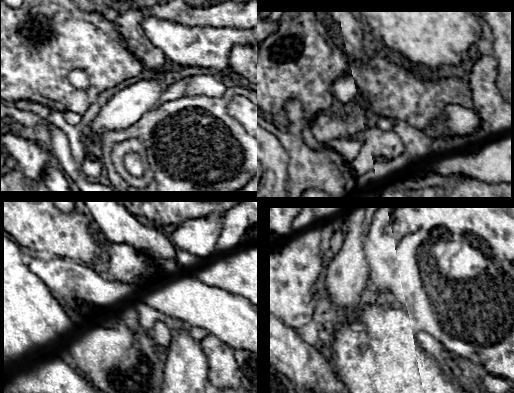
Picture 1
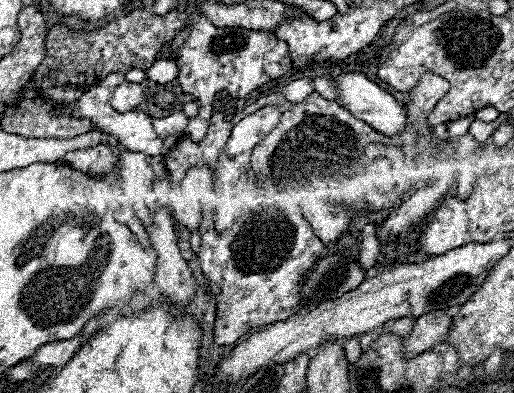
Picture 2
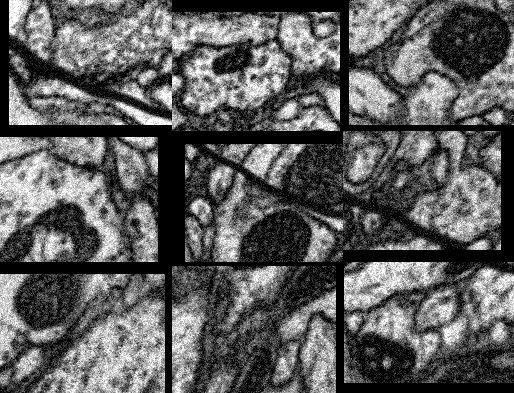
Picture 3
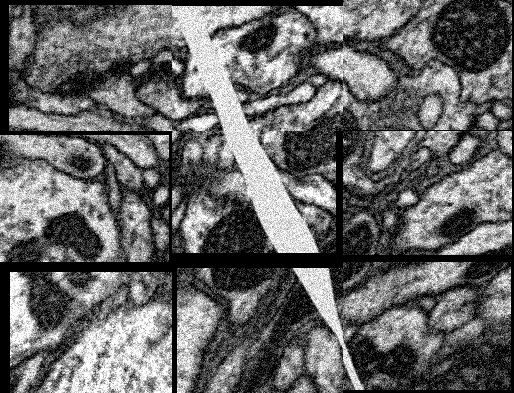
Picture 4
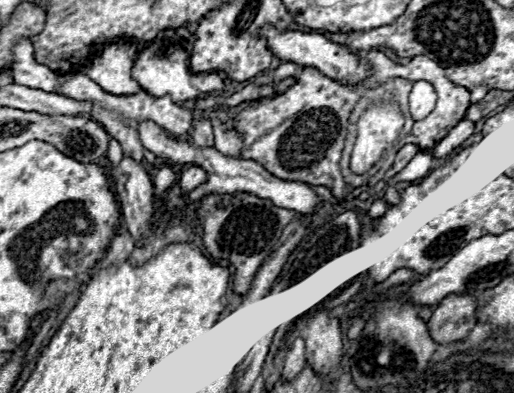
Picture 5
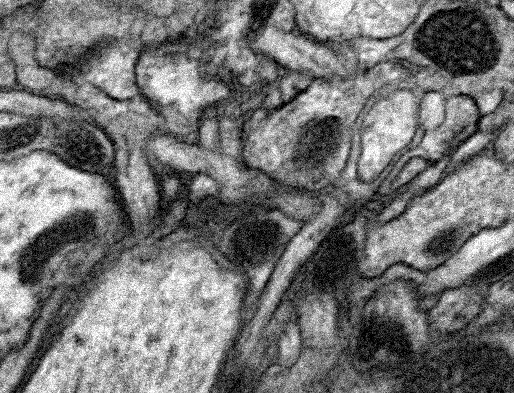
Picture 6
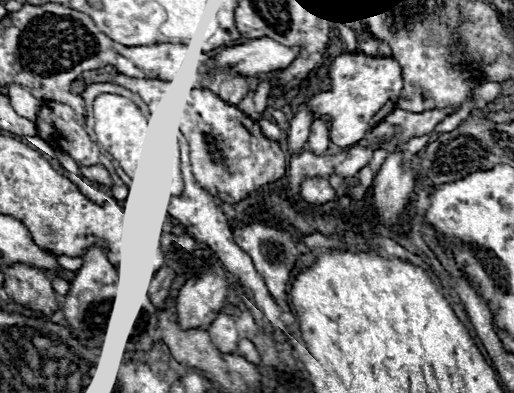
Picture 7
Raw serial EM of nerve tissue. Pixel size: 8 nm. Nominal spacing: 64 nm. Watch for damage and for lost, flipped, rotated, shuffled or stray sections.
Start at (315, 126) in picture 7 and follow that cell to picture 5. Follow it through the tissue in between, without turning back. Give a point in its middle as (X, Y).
(203, 131)

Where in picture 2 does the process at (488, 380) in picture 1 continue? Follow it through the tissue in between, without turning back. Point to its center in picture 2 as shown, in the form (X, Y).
(23, 372)

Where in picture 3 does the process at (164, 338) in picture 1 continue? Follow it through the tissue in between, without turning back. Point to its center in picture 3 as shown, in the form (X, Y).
(353, 320)

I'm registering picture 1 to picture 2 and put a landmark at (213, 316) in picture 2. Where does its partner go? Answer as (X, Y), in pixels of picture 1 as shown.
(310, 300)

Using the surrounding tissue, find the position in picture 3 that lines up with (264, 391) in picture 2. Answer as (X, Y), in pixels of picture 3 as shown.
(255, 386)

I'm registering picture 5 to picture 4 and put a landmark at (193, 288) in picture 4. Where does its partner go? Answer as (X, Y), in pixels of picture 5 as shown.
(195, 259)

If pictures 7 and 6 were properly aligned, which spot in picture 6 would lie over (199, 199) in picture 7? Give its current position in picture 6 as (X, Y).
(343, 182)

